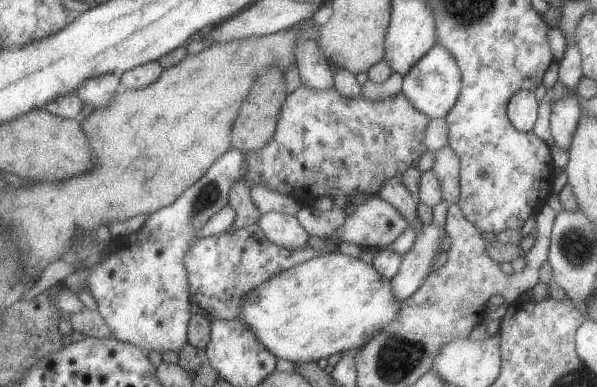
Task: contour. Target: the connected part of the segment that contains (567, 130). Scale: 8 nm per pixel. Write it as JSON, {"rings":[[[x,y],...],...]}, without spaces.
{"rings":[[[575,89],[574,92],[570,93],[564,93],[563,91],[561,97],[558,100],[553,101],[550,106],[549,129],[553,142],[561,147],[561,151],[567,149],[570,145],[574,128],[577,126],[577,121],[581,114],[581,109],[577,104],[577,99],[578,97],[575,93]]]}

